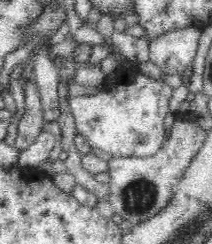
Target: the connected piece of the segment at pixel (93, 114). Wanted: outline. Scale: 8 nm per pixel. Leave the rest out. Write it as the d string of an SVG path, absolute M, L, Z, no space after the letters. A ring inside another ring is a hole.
M142 73L122 74L120 76L120 83L116 80L116 94L114 92L100 92L100 96L96 98L94 95L85 96L66 96L68 102L68 110L74 118L76 131L80 133L84 140L96 150L108 152L113 157L127 157L127 156L150 156L151 153L156 152L160 148L160 144L165 138L164 120L168 114L168 100L170 100L173 88L164 81L149 78Z

